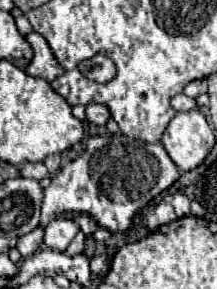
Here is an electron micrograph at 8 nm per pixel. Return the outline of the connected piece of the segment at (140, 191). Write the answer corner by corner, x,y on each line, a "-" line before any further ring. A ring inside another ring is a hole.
123,133
93,135
85,141
85,151
65,165
49,187
43,190
41,225
47,225
63,211
89,213
101,227
125,233
137,215
181,177
177,165
161,143
145,143

